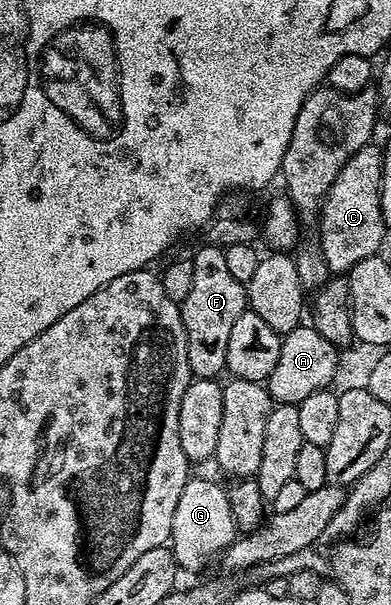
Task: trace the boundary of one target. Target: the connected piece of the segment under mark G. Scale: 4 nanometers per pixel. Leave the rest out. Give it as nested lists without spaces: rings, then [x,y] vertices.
[[[187,479],[184,486],[184,494],[180,494],[180,502],[176,502],[176,514],[172,518],[172,534],[168,541],[169,547],[174,553],[179,569],[183,573],[198,572],[206,568],[210,563],[217,561],[225,552],[226,547],[236,538],[234,519],[232,518],[232,506],[225,487],[221,488],[214,480]]]

